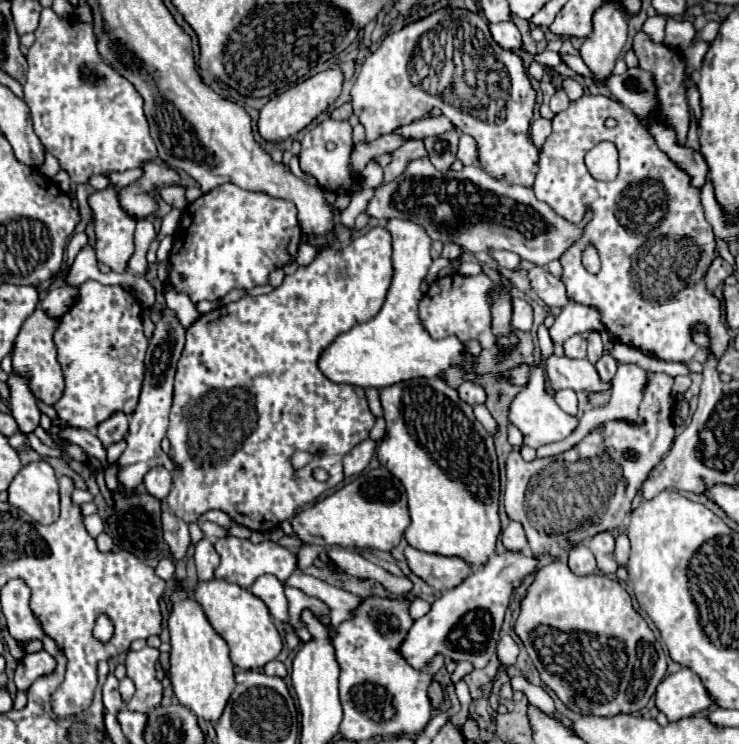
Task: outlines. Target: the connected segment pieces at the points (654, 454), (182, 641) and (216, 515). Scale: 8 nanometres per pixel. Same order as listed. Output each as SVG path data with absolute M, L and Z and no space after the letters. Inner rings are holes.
M646 372L646 374L648 374L648 380L644 386L642 402L638 404L636 422L628 422L628 420L602 422L590 434L586 434L574 448L550 458L536 458L532 462L524 462L518 448L510 452L506 460L508 482L504 490L504 506L506 506L508 518L518 520L524 526L528 546L534 554L540 554L540 556L552 554L552 556L558 556L558 560L566 560L566 550L570 546L582 544L586 538L598 532L622 526L640 484L644 482L648 472L662 460L662 456L670 450L674 442L674 420L672 420L674 404L676 404L672 396L674 376L668 376L664 372ZM618 466L622 468L622 484L618 484ZM618 490L624 492L624 498L618 498Z
M184 588L172 594L172 602L174 606L168 620L170 644L172 644L172 652L170 652L172 688L176 688L176 698L180 704L190 708L198 718L218 724L228 704L228 698L236 688L234 664L230 662L228 646L206 620L200 604L192 600Z
M211 510L200 517L200 521L211 521L217 523L221 527L228 529L231 526L232 519L220 510Z

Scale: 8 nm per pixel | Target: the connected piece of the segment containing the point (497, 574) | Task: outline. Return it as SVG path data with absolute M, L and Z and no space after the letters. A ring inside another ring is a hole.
M506 550L502 554L494 554L484 568L470 572L470 576L460 586L446 590L432 604L432 610L412 624L404 646L400 646L400 652L408 664L422 668L432 656L444 654L454 662L466 660L476 668L484 668L496 652L498 634L512 592L522 584L526 576L534 574L536 568L538 558L532 552Z

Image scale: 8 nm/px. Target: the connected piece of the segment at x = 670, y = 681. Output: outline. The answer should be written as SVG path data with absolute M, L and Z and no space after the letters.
M682 668L680 672L664 678L656 688L656 708L664 712L670 722L704 712L710 704L712 696L690 668Z

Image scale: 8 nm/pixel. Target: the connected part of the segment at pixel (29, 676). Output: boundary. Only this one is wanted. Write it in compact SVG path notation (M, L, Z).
M44 650L26 654L24 664L20 664L20 670L16 670L16 674L14 674L14 682L16 682L18 690L26 690L38 676L50 674L54 670L54 666L56 666L56 660Z

